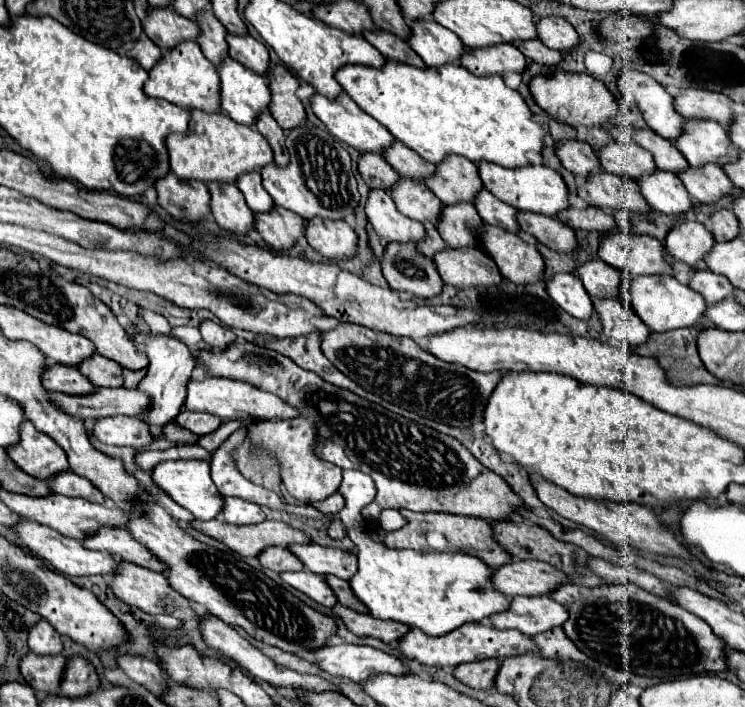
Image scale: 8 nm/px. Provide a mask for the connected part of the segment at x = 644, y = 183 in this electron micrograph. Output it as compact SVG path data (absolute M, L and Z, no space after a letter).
M654 170L652 174L636 178L636 182L640 186L640 194L654 210L664 214L682 214L692 210L692 200L688 198L688 192L684 192L684 184L676 180L674 172Z

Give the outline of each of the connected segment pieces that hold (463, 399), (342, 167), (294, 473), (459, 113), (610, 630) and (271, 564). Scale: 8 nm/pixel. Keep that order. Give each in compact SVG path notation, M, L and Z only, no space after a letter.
M338 324L334 330L322 332L322 352L324 356L350 380L354 380L364 390L378 394L386 402L392 402L400 408L406 408L410 412L416 412L424 418L430 418L434 422L442 422L456 428L468 428L474 422L482 420L484 404L488 402L488 396L492 394L492 388L498 384L502 374L506 372L492 372L492 374L480 374L472 372L458 364L444 364L442 360L436 360L424 348L420 348L414 340L408 338L396 338L396 336L384 336L382 332L372 332L370 328L358 326L358 324Z
M302 124L286 132L284 144L290 154L288 166L280 168L276 164L266 164L260 170L264 188L272 196L274 204L300 214L304 220L316 216L328 220L342 220L354 214L360 194L356 188L356 178L352 174L350 156L340 146L340 142L328 130Z
M296 418L296 420L270 420L270 422L252 422L248 426L250 440L258 446L268 448L276 458L280 460L280 476L286 484L288 492L298 498L300 502L314 502L324 500L330 494L338 492L340 480L342 480L342 468L334 466L332 462L326 462L316 454L316 442L318 442L318 430L310 420Z
M386 60L382 68L346 64L334 76L366 114L432 164L440 164L448 154L460 154L472 162L488 160L518 168L528 164L528 150L542 152L544 148L542 126L532 120L524 98L508 88L502 76L472 76L458 64L416 68L396 60Z
M564 584L560 592L552 592L552 598L570 612L568 622L562 626L566 636L586 656L604 666L666 680L688 678L690 674L702 672L722 672L728 668L726 642L716 636L702 618L636 584L600 588Z
M268 548L268 552L264 552L264 556L258 556L258 560L264 568L270 568L274 572L304 568L304 564L286 548Z

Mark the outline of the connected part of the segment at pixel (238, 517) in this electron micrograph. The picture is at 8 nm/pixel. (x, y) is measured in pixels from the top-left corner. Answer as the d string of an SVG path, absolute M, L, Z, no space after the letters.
M226 496L226 506L222 512L222 518L228 524L260 524L266 520L266 514L254 502Z

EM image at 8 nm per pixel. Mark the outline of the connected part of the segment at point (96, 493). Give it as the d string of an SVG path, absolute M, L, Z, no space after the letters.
M62 472L62 474L54 476L50 480L50 488L56 494L80 496L80 498L86 498L86 500L96 502L96 504L102 504L106 500L106 496L90 480L74 474L74 472Z

